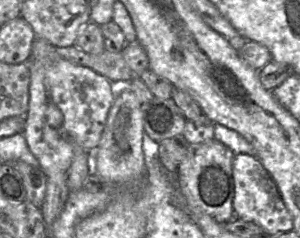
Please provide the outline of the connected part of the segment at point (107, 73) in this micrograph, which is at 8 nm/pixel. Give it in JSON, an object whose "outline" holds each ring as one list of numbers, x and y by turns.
{"outline":[[72,45,70,47,57,48,57,52,65,60,91,68,112,83,129,82,129,80,134,78,133,72,124,60,122,50,119,52,104,50,100,54,90,54]]}

